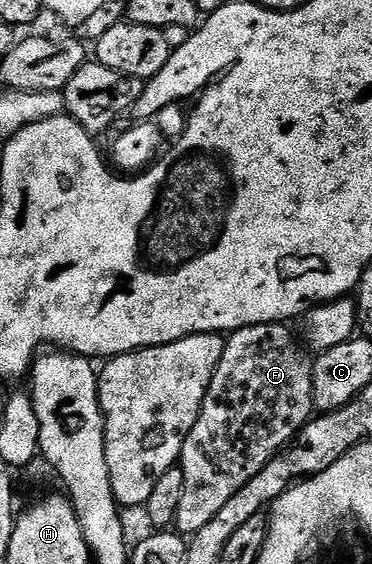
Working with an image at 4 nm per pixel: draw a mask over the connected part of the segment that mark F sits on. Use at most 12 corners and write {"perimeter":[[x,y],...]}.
{"perimeter":[[285,323],[225,339],[181,450],[196,536],[314,414]]}

